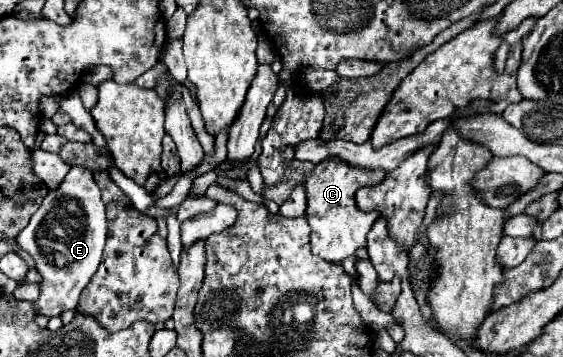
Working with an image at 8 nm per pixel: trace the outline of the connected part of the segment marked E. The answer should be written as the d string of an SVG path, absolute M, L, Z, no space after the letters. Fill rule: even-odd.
M73 166L65 182L45 196L45 202L41 204L37 214L33 214L27 228L17 236L19 246L35 258L37 270L43 276L41 296L35 302L35 314L51 318L59 316L65 310L77 308L81 290L89 284L101 262L105 238L107 220L101 190L89 170Z

